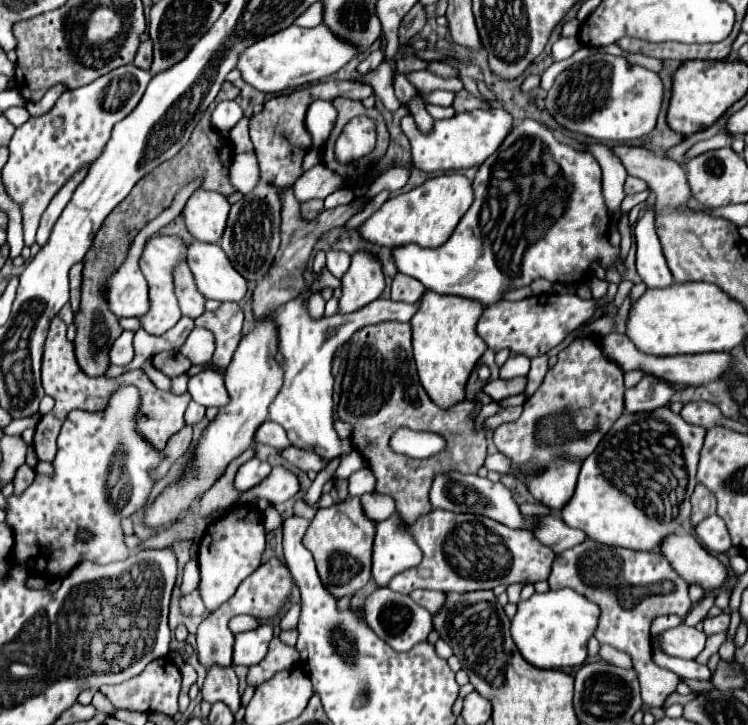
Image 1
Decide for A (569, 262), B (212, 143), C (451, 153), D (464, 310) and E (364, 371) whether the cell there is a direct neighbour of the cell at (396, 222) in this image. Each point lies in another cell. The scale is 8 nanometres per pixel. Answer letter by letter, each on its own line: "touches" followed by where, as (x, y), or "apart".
A: touches (450, 235)
B: apart
C: touches (448, 171)
D: apart
E: apart

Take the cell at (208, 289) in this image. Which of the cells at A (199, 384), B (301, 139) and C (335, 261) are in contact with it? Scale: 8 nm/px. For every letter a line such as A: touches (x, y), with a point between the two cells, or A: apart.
A: apart
B: touches (231, 264)
C: apart

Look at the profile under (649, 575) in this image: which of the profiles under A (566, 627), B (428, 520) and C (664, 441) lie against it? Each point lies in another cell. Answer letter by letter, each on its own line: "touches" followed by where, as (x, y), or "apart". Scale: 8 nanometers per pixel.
A: touches (583, 597)
B: touches (551, 566)
C: touches (621, 546)

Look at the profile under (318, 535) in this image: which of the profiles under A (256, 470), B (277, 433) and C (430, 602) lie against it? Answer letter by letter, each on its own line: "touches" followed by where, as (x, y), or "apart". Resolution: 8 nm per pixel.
A: apart
B: apart
C: apart

